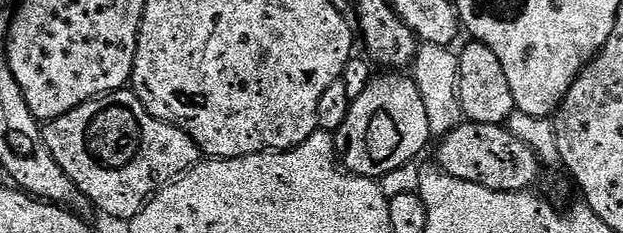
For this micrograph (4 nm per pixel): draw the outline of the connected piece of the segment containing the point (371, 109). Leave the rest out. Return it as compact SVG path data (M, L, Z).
M381 73L378 77L370 78L367 89L359 93L357 99L352 100L347 113L347 121L339 132L339 159L344 170L350 175L380 179L391 169L399 169L399 165L412 163L417 154L431 142L429 133L429 114L425 108L423 97L417 88L417 82L405 73Z

